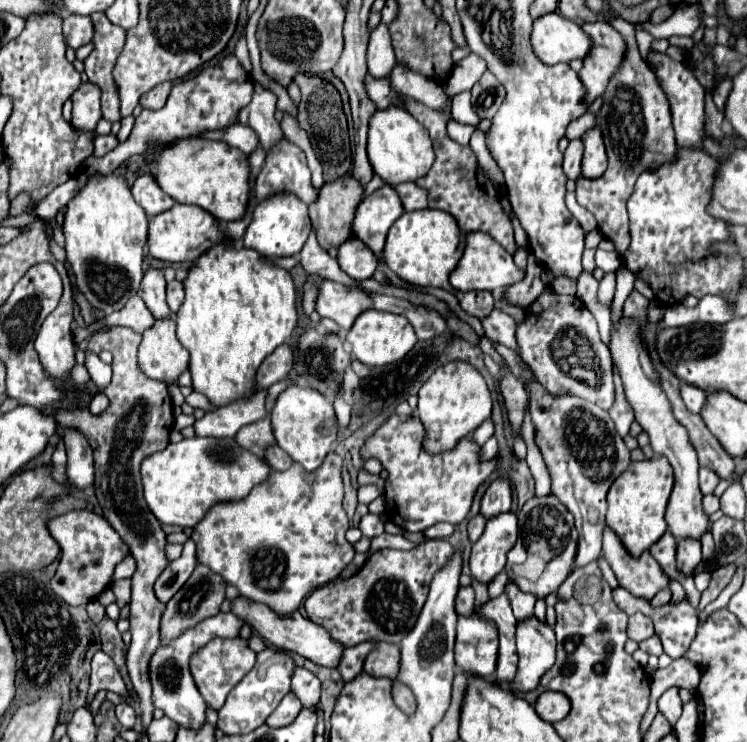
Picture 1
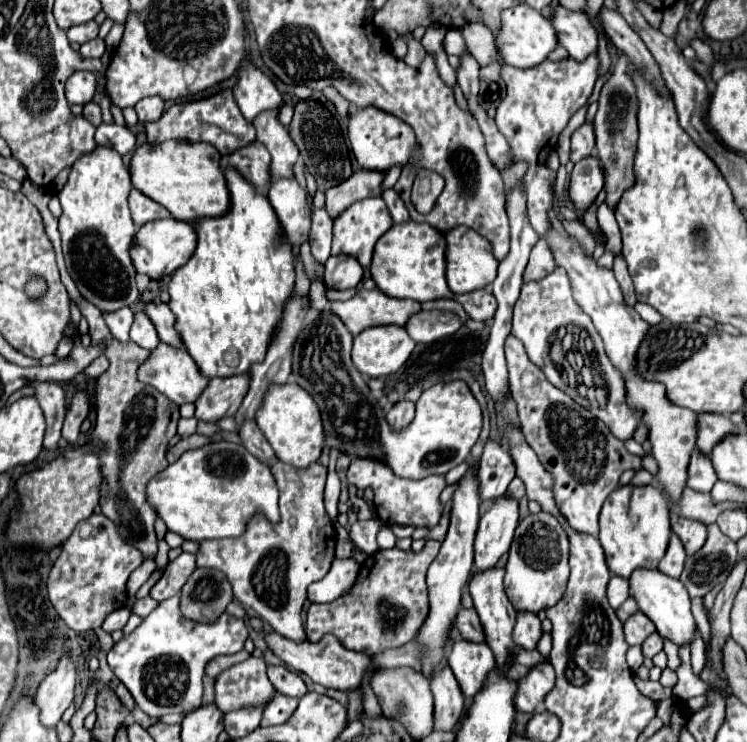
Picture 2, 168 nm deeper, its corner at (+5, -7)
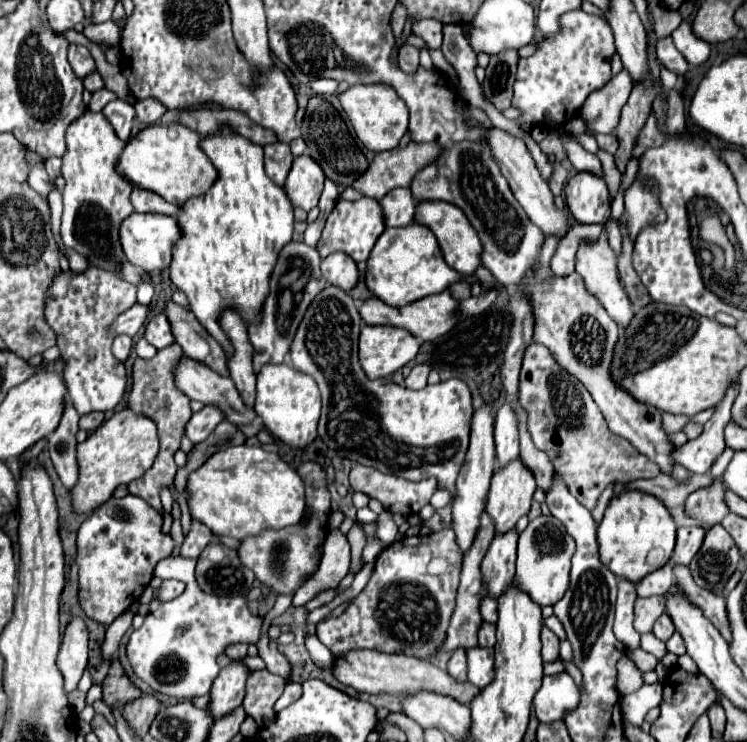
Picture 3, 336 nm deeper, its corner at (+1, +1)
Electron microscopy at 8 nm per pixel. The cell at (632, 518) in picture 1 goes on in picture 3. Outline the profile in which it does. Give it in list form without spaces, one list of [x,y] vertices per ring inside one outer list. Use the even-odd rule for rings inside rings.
[[[625,491],[611,499],[605,517],[597,529],[599,559],[619,579],[639,583],[651,571],[663,567],[675,547],[675,521],[665,505],[649,493]]]

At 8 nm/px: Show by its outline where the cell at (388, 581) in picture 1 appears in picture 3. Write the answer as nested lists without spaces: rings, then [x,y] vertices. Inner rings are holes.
[[[453,529],[391,543],[377,557],[373,577],[351,607],[341,617],[317,625],[319,641],[337,657],[353,649],[403,653],[417,659],[435,657],[455,609],[461,563],[463,555]]]

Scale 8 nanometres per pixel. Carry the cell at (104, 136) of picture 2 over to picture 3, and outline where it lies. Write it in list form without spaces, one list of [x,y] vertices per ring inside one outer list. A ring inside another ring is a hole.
[[[115,99],[111,101],[105,109],[103,109],[105,117],[109,119],[109,123],[113,125],[117,137],[121,141],[127,141],[131,137],[131,129],[133,129],[133,119],[135,119],[135,109],[131,103],[123,101],[123,99]]]

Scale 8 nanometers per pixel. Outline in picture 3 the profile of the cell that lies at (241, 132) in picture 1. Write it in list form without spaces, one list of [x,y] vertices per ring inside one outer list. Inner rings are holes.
[[[287,143],[265,145],[265,173],[279,187],[283,187],[287,179],[287,171],[291,171],[291,163],[293,163],[293,155]]]

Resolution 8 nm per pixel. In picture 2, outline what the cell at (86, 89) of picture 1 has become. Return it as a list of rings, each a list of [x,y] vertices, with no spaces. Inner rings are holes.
[[[77,71],[67,79],[65,95],[69,105],[87,105],[95,97],[95,77],[89,71]]]

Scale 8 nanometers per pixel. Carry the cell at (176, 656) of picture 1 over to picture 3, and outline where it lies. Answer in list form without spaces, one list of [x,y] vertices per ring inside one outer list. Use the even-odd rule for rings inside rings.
[[[167,557],[163,559],[153,575],[162,578],[179,579],[187,583],[187,589],[183,595],[179,595],[177,599],[163,603],[157,611],[151,611],[145,617],[145,623],[141,629],[133,631],[133,635],[129,637],[127,643],[127,657],[131,661],[131,667],[135,669],[135,673],[147,681],[157,693],[165,693],[165,695],[175,695],[175,697],[199,697],[199,695],[207,695],[211,689],[211,683],[215,681],[215,677],[219,675],[219,665],[215,663],[217,655],[221,655],[225,651],[227,645],[231,643],[257,643],[259,639],[259,631],[261,631],[261,619],[251,615],[247,609],[247,599],[241,595],[227,595],[227,597],[219,597],[219,595],[211,595],[211,593],[203,593],[197,579],[195,579],[195,561],[193,559],[185,559],[185,557]]]

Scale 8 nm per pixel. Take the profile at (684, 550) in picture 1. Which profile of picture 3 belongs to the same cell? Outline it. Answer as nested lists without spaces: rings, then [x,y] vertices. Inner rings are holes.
[[[715,479],[711,487],[693,491],[685,503],[687,517],[691,517],[695,523],[703,527],[713,527],[721,523],[721,519],[731,513],[723,499],[725,493],[727,493],[727,485],[723,483],[723,479]]]

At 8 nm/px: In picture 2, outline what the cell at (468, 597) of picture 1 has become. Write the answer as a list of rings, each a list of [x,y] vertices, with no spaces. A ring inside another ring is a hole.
[[[461,609],[459,615],[457,615],[457,621],[455,621],[455,627],[459,629],[461,637],[467,639],[467,641],[481,643],[485,639],[481,623],[479,623],[479,617],[475,615],[473,609]]]

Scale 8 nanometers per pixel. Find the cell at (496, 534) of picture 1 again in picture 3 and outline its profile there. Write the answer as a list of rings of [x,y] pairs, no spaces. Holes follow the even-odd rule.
[[[515,459],[515,463],[507,463],[507,467],[497,467],[491,479],[491,489],[487,495],[487,513],[495,521],[495,531],[505,533],[515,527],[521,515],[525,515],[531,507],[531,499],[535,493],[535,475],[531,475],[531,469],[521,461]]]

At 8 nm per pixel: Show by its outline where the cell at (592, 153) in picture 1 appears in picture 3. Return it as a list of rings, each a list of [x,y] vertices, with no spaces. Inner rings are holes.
[[[577,173],[565,187],[565,199],[569,213],[581,225],[603,223],[609,219],[611,201],[607,183],[589,173]]]

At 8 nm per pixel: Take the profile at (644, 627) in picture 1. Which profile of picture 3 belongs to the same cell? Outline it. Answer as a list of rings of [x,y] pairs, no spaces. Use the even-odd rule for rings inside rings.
[[[637,597],[635,599],[635,629],[647,633],[653,629],[655,619],[665,611],[663,597]]]

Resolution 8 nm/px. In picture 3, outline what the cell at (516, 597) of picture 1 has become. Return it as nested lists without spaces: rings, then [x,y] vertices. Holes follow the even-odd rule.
[[[543,627],[541,631],[541,641],[543,641],[543,659],[549,663],[549,661],[555,661],[559,657],[559,639],[553,631],[549,631],[547,627]]]

